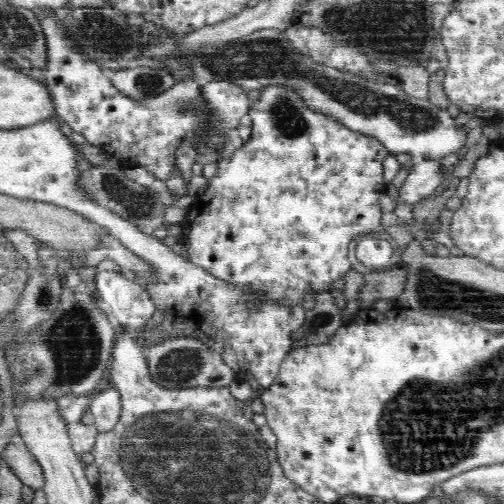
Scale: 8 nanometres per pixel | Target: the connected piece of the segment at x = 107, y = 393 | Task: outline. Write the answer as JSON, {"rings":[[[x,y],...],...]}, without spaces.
{"rings":[[[116,388],[96,392],[90,400],[90,412],[94,417],[93,426],[99,432],[110,432],[120,420],[122,402]]]}

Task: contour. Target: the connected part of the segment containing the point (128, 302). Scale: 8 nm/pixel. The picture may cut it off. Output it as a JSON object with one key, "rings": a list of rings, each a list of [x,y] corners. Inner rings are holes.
{"rings":[[[97,270],[95,274],[96,293],[109,306],[113,317],[126,328],[142,328],[148,324],[150,316],[154,316],[155,302],[150,298],[146,288],[136,284],[134,280],[126,279],[120,271]]]}

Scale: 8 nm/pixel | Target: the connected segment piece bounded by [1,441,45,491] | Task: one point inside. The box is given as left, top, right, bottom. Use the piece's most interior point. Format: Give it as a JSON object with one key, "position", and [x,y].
{"position":[23,463]}

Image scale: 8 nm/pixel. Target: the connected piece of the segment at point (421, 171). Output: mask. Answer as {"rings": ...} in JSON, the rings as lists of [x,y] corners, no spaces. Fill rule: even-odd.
{"rings":[[[416,159],[399,190],[399,200],[414,204],[428,198],[442,187],[443,174],[438,160]]]}

